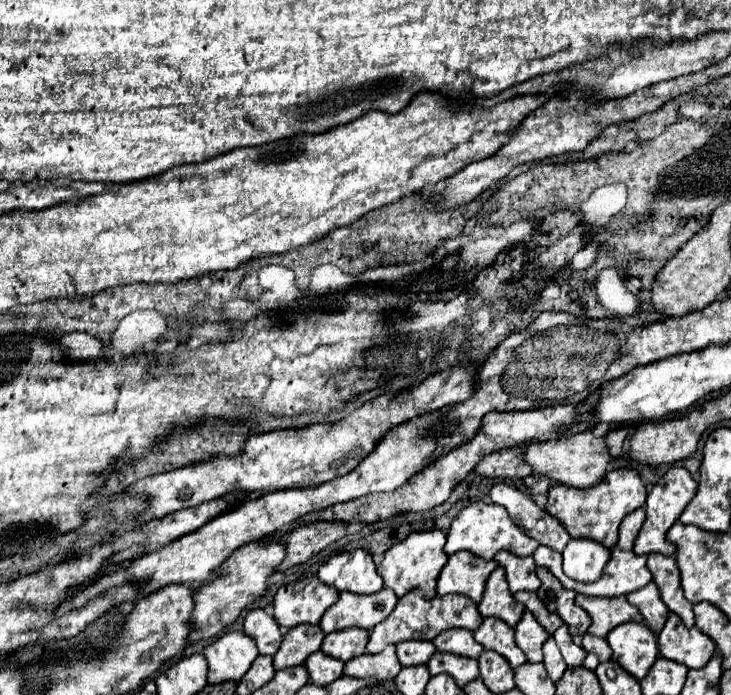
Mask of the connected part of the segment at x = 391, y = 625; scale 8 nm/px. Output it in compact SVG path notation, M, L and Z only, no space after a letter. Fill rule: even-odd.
M413 589L398 598L396 609L390 613L388 619L384 619L382 623L378 623L368 637L368 645L366 651L368 653L380 653L386 645L396 645L408 639L434 639L440 631L452 629L452 627L460 627L460 629L468 629L474 631L478 629L482 623L482 617L478 613L478 607L472 599L464 597L464 595L444 595L444 597L434 597L430 601L426 601L424 591L420 593L420 589Z

